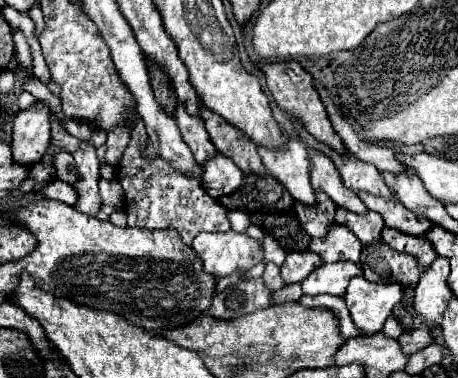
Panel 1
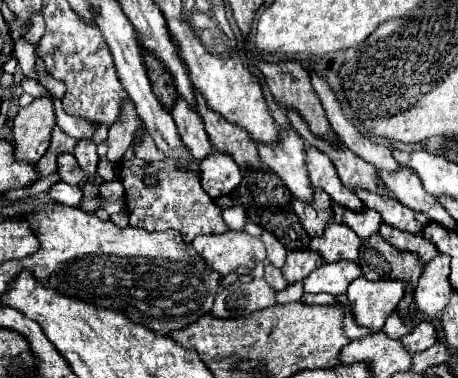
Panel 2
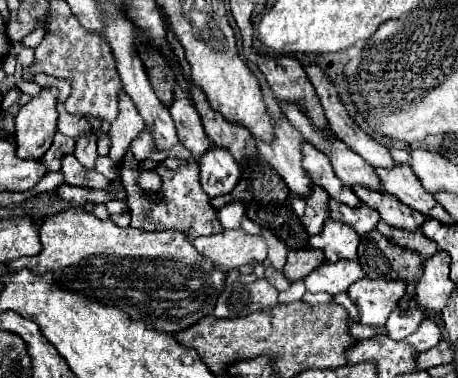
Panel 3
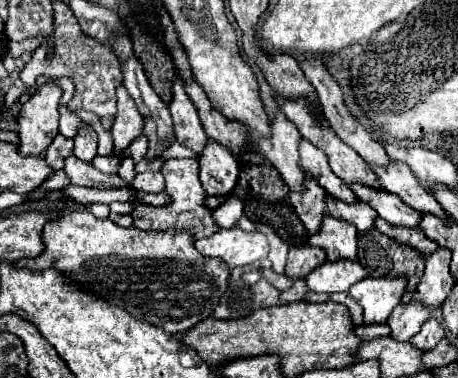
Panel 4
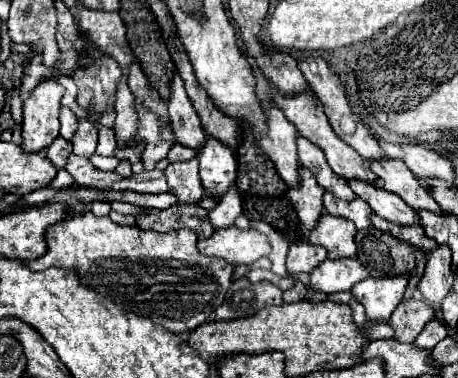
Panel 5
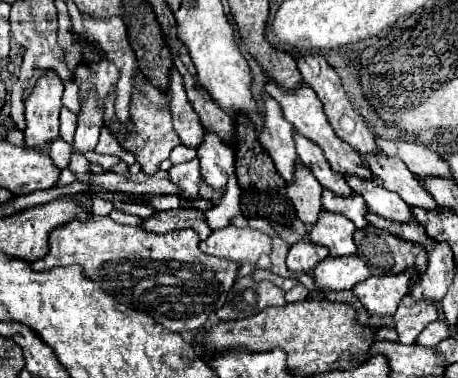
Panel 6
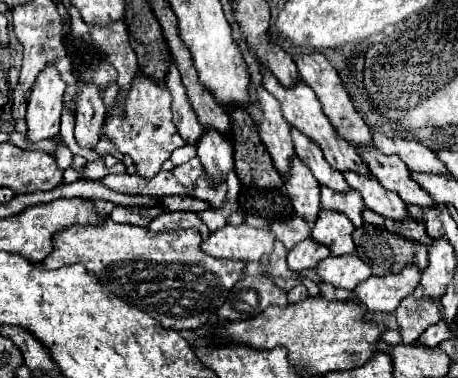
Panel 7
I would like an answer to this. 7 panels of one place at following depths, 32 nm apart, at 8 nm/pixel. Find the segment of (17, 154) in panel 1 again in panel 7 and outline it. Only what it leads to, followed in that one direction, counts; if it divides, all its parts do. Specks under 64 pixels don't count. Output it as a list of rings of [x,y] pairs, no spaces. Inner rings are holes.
[[[44,68],[38,74],[26,110],[26,124],[28,124],[26,138],[30,144],[58,136],[60,112],[64,108],[62,104],[64,88],[66,84],[60,80],[58,70]]]

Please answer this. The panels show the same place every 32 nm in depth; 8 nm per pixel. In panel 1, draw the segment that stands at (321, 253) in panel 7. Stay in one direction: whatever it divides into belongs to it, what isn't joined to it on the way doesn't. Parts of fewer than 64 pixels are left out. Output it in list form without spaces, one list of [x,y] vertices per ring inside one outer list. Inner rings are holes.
[[[292,252],[286,256],[284,264],[280,266],[280,274],[284,284],[294,284],[294,282],[302,282],[320,264],[322,260],[314,252]]]

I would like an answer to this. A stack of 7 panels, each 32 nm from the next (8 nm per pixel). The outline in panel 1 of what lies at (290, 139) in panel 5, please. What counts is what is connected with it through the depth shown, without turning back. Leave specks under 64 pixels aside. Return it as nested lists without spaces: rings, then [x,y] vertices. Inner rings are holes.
[[[290,138],[284,152],[282,150],[272,152],[266,148],[258,148],[258,152],[268,174],[276,178],[292,194],[296,202],[304,206],[316,204],[316,192],[312,190],[312,184],[310,184],[312,164],[302,140]]]

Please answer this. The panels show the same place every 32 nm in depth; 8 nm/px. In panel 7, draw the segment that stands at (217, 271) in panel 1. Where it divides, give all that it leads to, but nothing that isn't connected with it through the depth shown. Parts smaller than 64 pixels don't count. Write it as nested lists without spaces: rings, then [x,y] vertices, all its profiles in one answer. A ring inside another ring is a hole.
[[[228,224],[212,232],[202,242],[202,252],[214,258],[256,262],[264,254],[272,252],[272,244],[274,244],[274,234],[268,230],[252,228],[248,224],[242,224],[242,226]]]

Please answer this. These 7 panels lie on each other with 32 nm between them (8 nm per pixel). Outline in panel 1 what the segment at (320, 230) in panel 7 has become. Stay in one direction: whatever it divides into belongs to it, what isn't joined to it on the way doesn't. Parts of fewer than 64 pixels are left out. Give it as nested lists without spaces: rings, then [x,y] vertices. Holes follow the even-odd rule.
[[[334,224],[330,228],[328,238],[324,240],[312,240],[310,250],[322,258],[324,264],[328,262],[340,262],[340,260],[350,260],[356,266],[360,266],[360,252],[362,244],[360,240],[348,232],[348,228]]]

